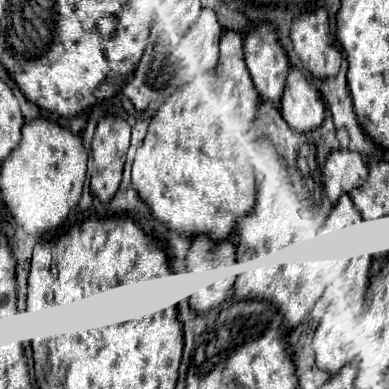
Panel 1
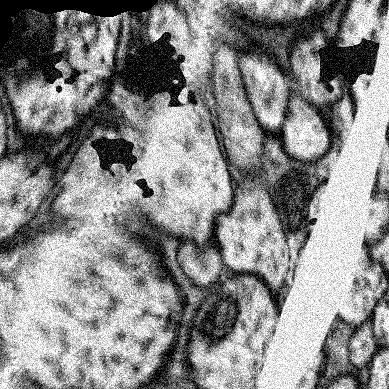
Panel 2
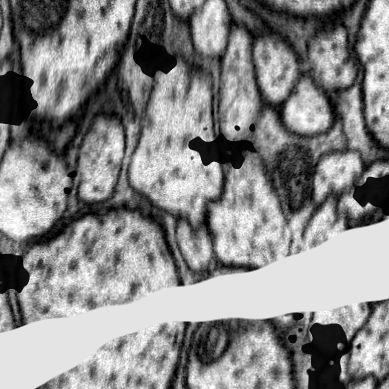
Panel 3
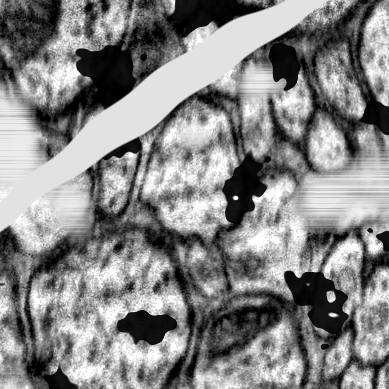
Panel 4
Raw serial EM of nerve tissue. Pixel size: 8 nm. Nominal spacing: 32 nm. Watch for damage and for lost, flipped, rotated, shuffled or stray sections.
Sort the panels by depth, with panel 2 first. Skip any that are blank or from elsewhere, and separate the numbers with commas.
2, 3, 1, 4

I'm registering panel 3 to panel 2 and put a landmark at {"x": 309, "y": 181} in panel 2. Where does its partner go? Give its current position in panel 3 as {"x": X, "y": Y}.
{"x": 311, "y": 155}

